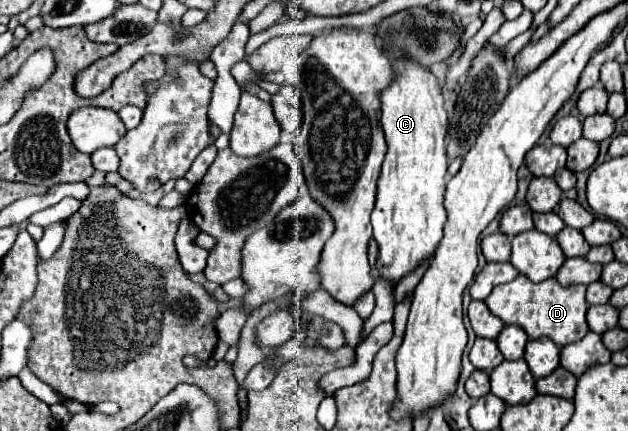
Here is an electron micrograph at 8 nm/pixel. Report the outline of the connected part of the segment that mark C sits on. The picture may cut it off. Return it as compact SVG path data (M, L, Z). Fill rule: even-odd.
M395 59L393 71L395 81L381 93L381 123L387 137L387 155L383 161L381 177L377 183L377 203L371 213L373 225L373 239L379 245L379 257L375 263L377 277L397 285L405 275L413 273L425 261L431 261L439 241L443 239L443 225L447 221L443 209L443 193L447 183L447 155L445 155L445 135L447 135L447 113L443 109L443 93L437 77L431 69L409 61L409 59Z

